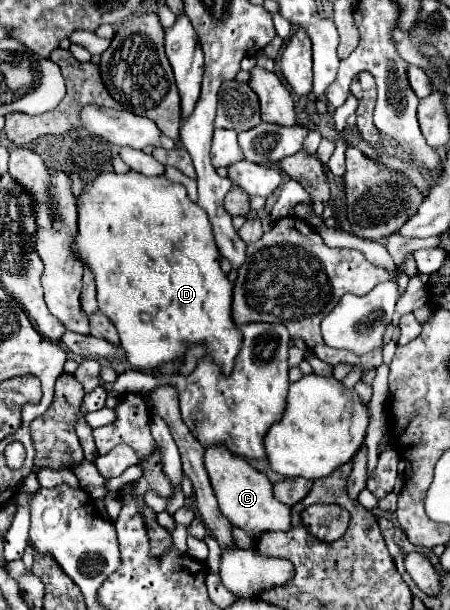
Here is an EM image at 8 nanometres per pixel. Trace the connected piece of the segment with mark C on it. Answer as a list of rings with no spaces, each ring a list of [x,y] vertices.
[[[223,444],[207,446],[203,460],[205,460],[207,474],[211,478],[213,492],[219,500],[219,508],[233,526],[245,530],[253,540],[265,530],[287,530],[287,528],[291,528],[289,508],[273,496],[271,482],[267,480],[265,474],[257,472],[243,458],[229,452],[229,448],[225,448]]]

